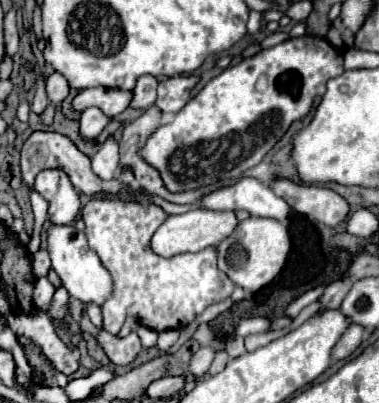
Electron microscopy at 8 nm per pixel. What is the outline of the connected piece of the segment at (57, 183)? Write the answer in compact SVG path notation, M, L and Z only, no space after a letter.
M58 168L38 174L36 192L48 202L48 222L62 226L72 224L80 212L80 196L72 182Z

